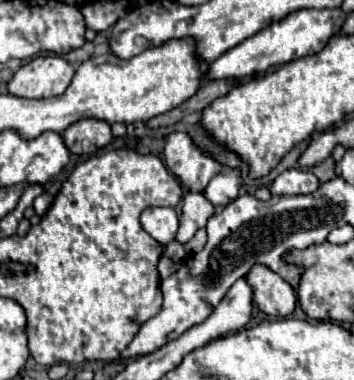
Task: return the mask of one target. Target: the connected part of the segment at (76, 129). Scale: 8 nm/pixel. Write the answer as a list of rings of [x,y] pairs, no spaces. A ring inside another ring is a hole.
[[[85,118],[85,120],[79,120],[79,122],[71,124],[63,132],[63,142],[65,142],[67,150],[71,154],[77,154],[77,156],[95,154],[95,152],[103,150],[111,140],[113,140],[111,126],[103,120]],[[81,144],[93,144],[93,146],[81,146]]]

